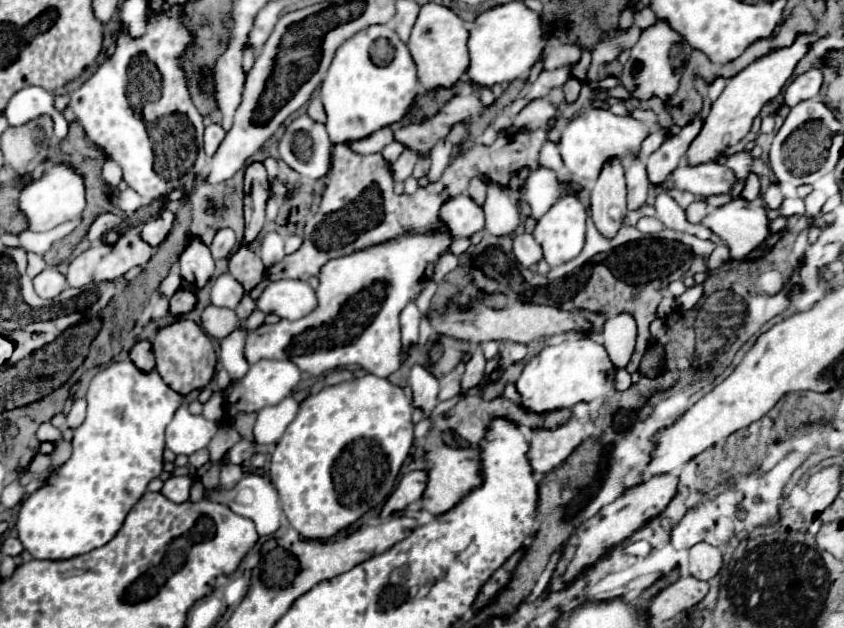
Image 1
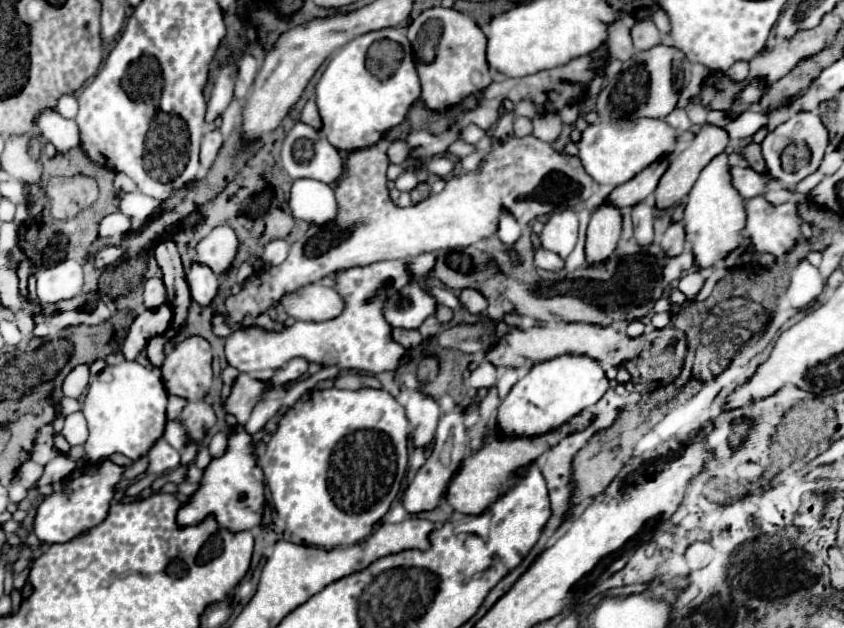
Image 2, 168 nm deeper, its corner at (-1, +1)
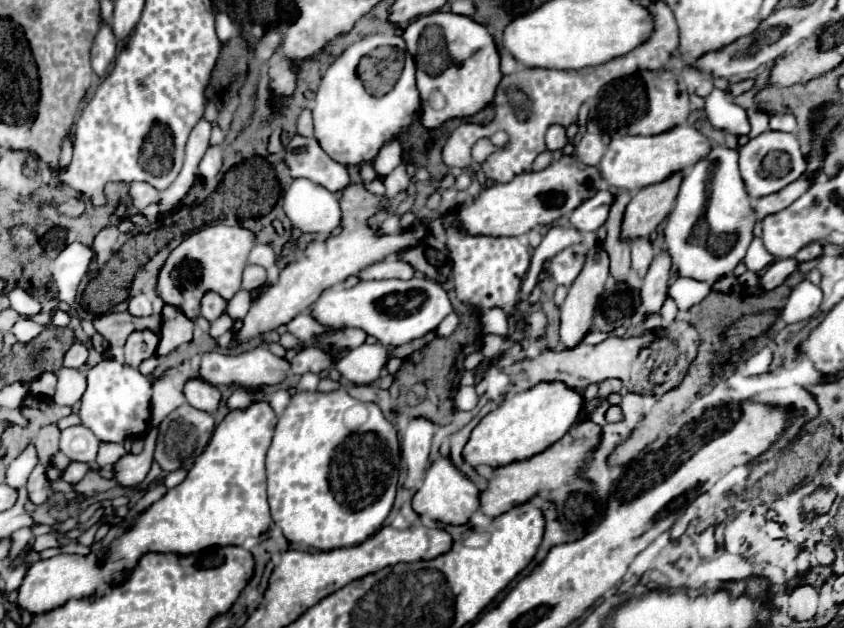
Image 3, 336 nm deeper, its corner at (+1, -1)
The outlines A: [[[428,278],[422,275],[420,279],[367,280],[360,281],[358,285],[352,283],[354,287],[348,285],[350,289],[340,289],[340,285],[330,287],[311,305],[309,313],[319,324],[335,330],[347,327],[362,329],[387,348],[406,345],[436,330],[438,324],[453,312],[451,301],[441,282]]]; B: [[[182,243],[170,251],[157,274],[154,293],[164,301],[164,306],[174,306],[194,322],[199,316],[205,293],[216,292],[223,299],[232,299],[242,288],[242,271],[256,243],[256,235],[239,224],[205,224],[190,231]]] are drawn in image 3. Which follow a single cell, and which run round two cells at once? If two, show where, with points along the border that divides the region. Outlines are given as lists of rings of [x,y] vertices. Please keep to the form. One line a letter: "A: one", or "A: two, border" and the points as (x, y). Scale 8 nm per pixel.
A: one
B: one

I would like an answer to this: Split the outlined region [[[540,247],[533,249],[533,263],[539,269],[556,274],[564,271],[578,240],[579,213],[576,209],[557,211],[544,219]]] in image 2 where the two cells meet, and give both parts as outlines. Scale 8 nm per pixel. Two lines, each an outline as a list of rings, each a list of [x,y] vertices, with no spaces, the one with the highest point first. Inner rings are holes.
[[[576,209],[557,211],[544,219],[540,233],[540,243],[544,249],[552,251],[568,261],[578,240],[579,213]]]
[[[542,246],[533,249],[533,263],[539,269],[546,269],[556,274],[559,273],[559,270],[564,271],[566,269],[564,265],[567,266],[565,259],[562,259],[552,251],[548,251],[548,249],[544,249]]]

